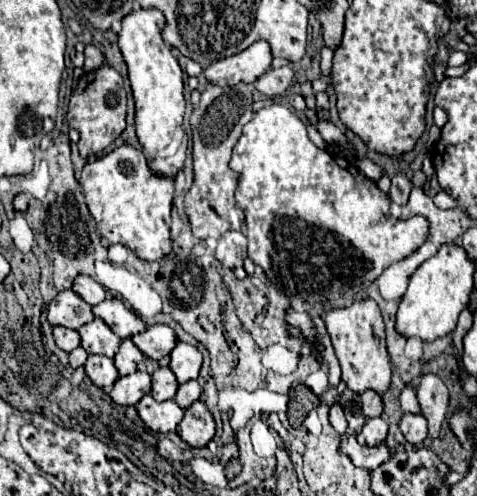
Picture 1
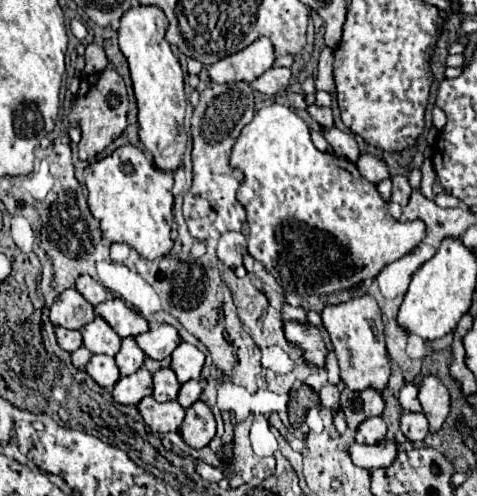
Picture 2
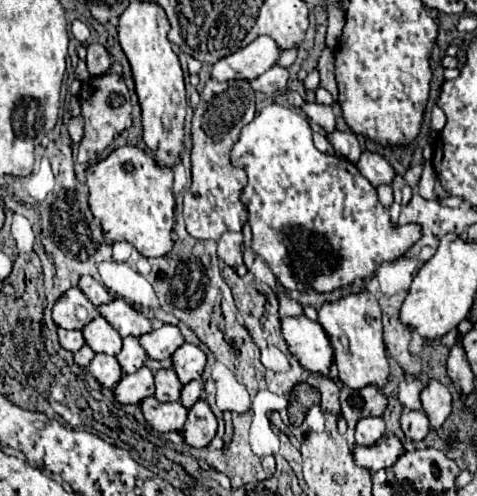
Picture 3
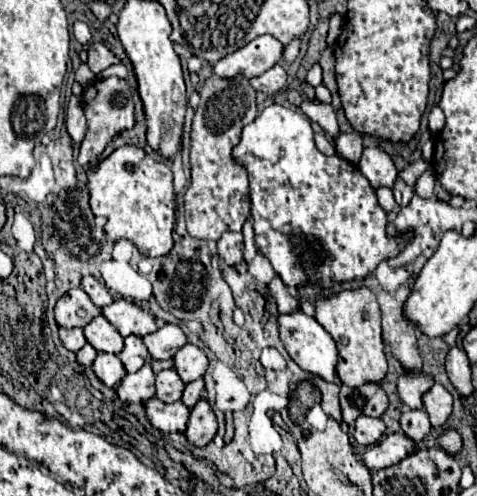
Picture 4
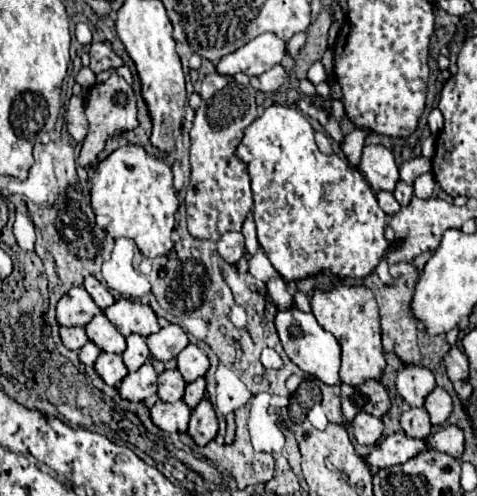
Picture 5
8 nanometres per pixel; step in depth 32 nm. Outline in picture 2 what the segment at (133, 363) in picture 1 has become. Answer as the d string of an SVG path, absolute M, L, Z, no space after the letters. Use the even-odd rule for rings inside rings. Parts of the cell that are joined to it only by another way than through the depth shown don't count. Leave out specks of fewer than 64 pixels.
M124 338L122 340L122 348L120 348L120 352L114 358L116 358L116 366L120 368L120 376L128 376L128 374L134 374L142 366L146 356L138 348L134 338Z

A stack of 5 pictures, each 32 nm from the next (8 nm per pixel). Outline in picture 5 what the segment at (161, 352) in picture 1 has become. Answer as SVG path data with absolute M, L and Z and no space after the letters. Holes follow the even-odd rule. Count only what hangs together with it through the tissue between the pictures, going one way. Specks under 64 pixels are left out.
M168 324L160 328L160 332L150 334L146 338L146 344L156 360L170 360L176 358L178 352L188 344L188 336L178 324Z

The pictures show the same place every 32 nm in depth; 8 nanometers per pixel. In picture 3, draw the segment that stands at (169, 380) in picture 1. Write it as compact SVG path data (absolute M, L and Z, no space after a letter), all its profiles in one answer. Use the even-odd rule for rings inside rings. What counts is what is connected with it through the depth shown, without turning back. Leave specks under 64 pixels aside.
M172 368L170 370L158 370L154 374L154 382L156 382L154 398L158 402L174 402L180 398L182 384L180 384L180 380Z

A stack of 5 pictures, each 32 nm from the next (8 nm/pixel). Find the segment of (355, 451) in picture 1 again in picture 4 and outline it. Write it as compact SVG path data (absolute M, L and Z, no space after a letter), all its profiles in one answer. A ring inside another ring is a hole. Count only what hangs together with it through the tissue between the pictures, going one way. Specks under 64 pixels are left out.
M390 434L390 436L384 436L378 444L358 452L358 460L370 470L382 470L398 464L404 456L408 456L408 452L414 452L414 450L416 450L414 440L408 440L402 434Z

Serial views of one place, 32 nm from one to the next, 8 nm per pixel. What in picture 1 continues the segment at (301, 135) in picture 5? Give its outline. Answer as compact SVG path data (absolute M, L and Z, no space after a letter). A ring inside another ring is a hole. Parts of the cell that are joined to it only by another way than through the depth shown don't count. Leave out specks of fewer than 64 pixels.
M270 104L270 106L264 106L260 108L254 118L244 126L244 132L240 136L240 140L236 142L234 146L234 154L232 154L232 160L230 160L230 168L234 172L238 172L238 188L236 188L236 204L238 208L244 212L246 216L246 238L248 238L248 258L260 266L264 270L264 274L268 276L268 280L272 284L276 284L282 294L290 300L294 298L300 298L300 300L306 300L306 298L316 298L316 300L326 300L330 294L342 294L342 296L350 296L350 294L356 294L360 290L362 284L368 284L368 282L374 282L388 266L408 258L412 252L416 252L428 238L428 220L424 216L412 216L408 220L400 220L400 218L394 218L390 214L390 196L386 192L382 192L374 180L368 180L366 176L362 176L358 172L358 168L342 158L342 156L334 156L326 150L320 150L318 146L314 146L306 134L306 126L304 122L286 106L280 106L280 104Z

